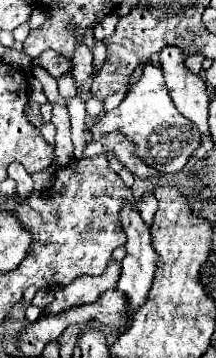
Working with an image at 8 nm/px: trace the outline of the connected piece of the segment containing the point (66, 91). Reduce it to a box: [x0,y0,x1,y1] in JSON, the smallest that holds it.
[58,74,78,100]

